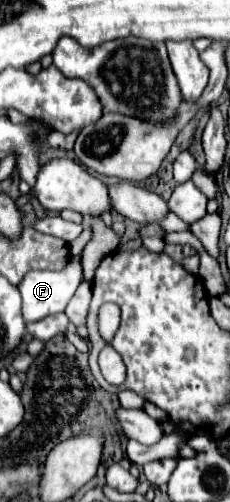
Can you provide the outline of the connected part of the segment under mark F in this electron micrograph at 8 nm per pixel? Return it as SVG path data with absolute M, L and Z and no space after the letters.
M80 255L60 271L30 271L18 285L22 295L22 315L28 323L52 313L62 313L82 283Z

